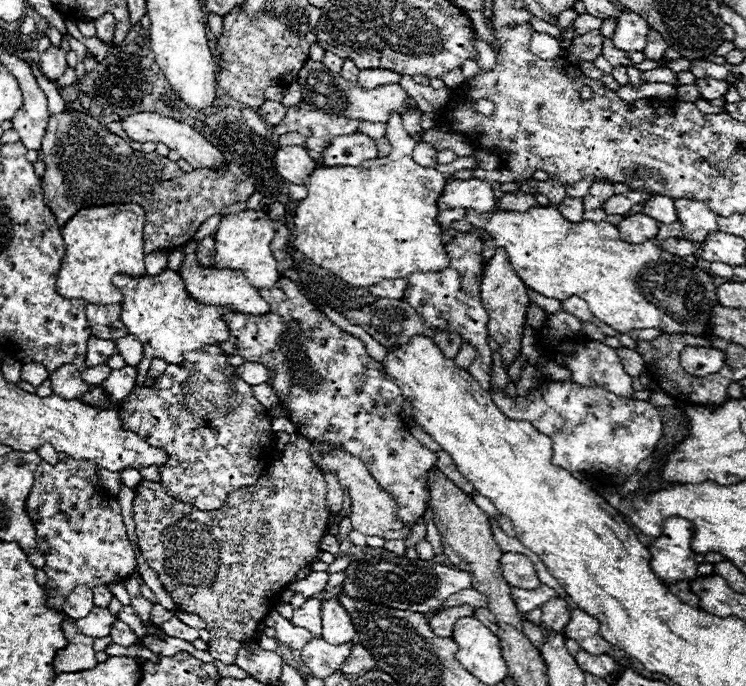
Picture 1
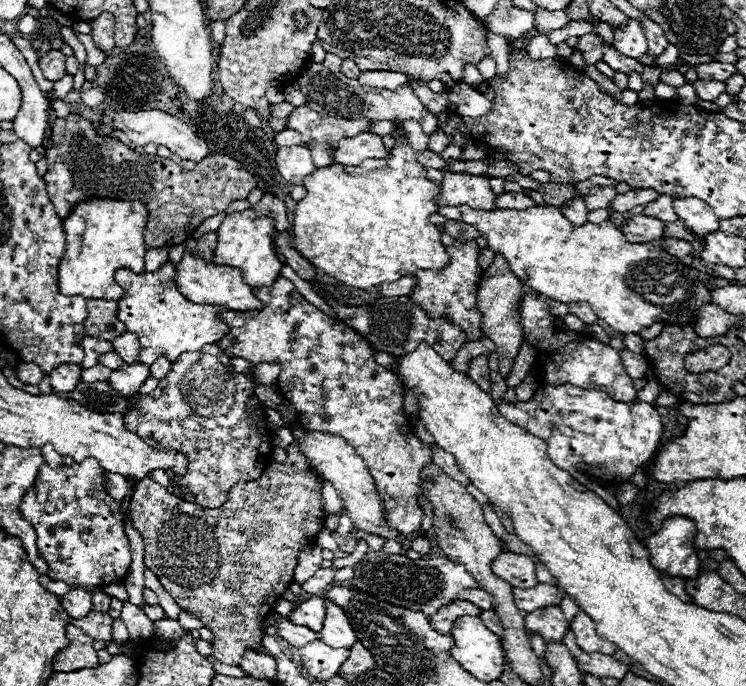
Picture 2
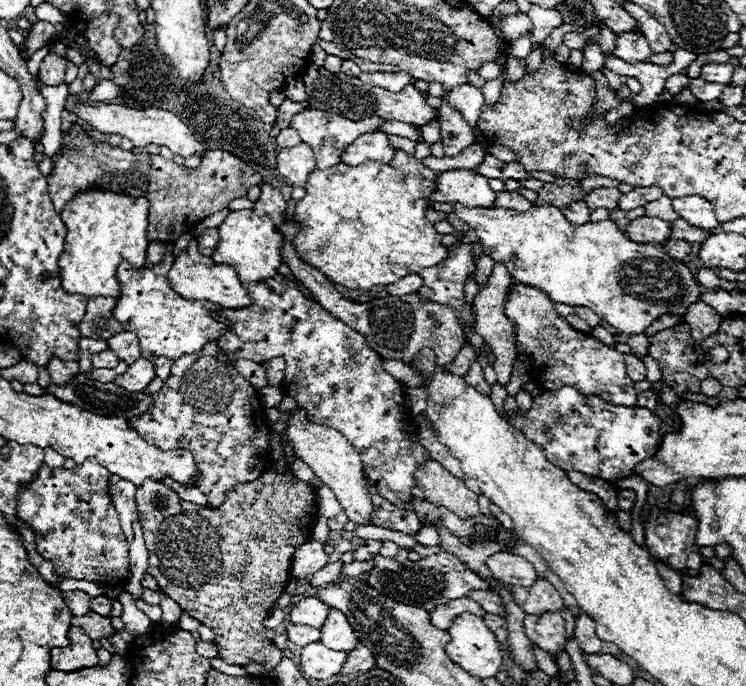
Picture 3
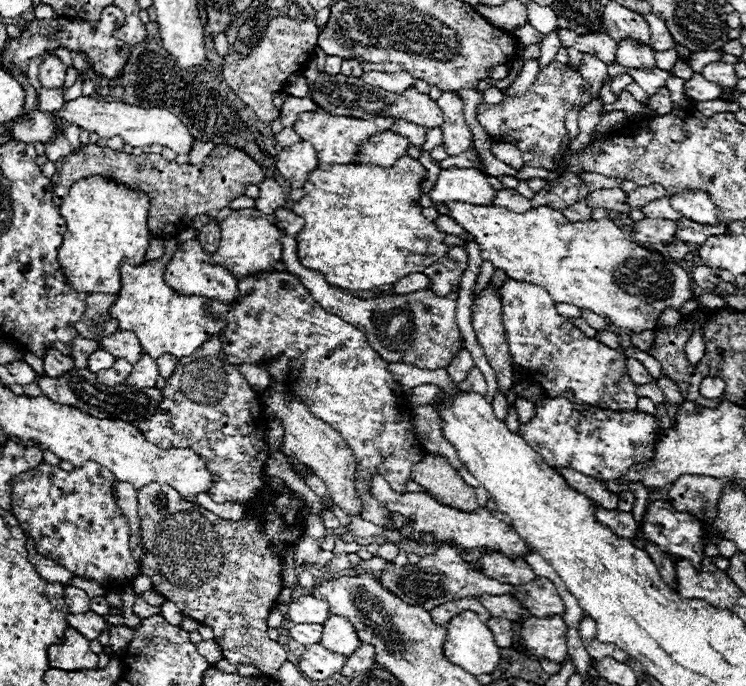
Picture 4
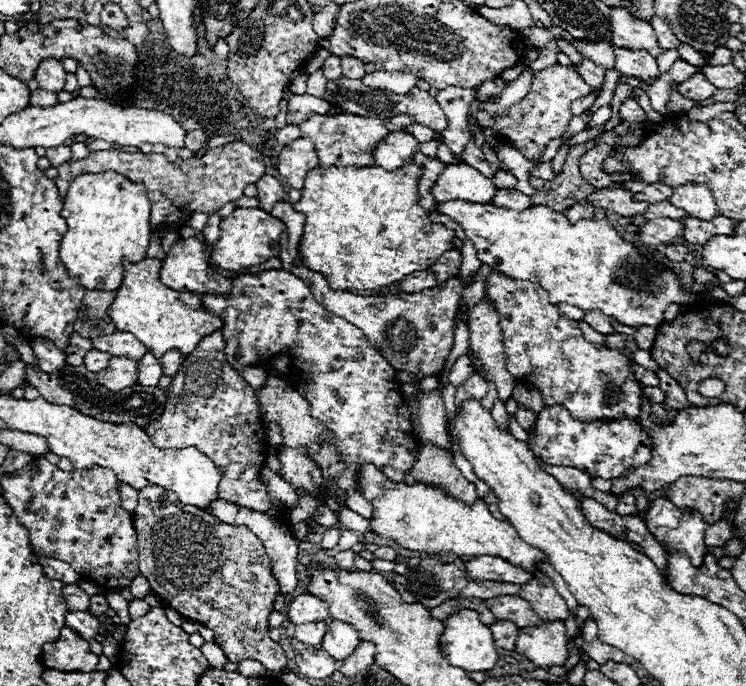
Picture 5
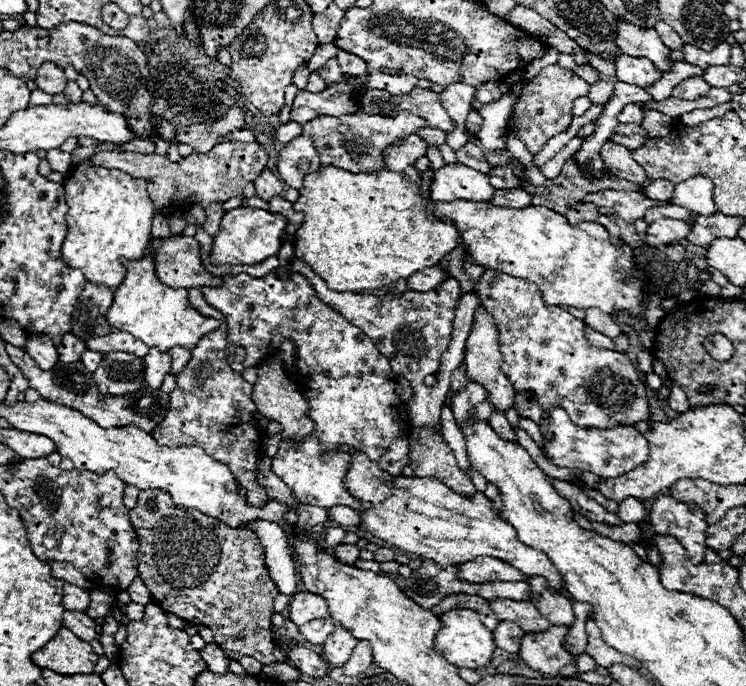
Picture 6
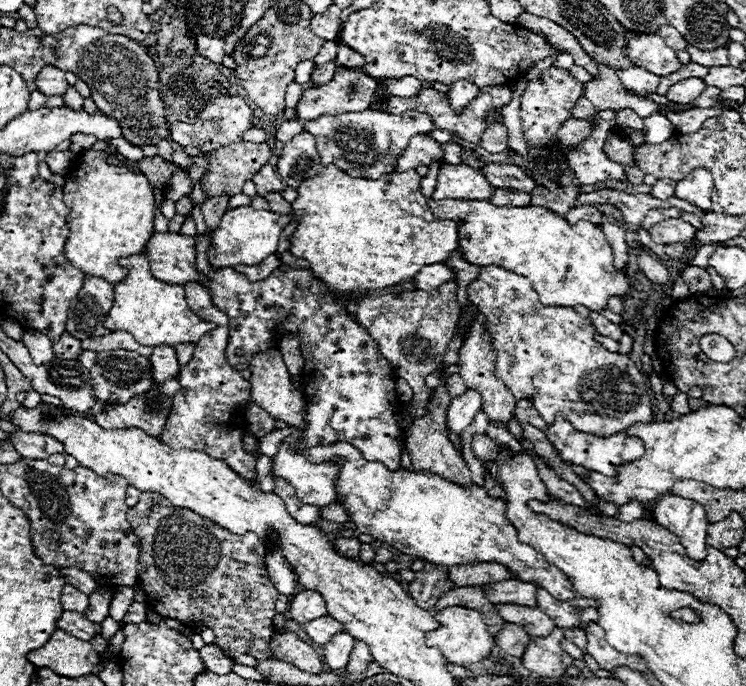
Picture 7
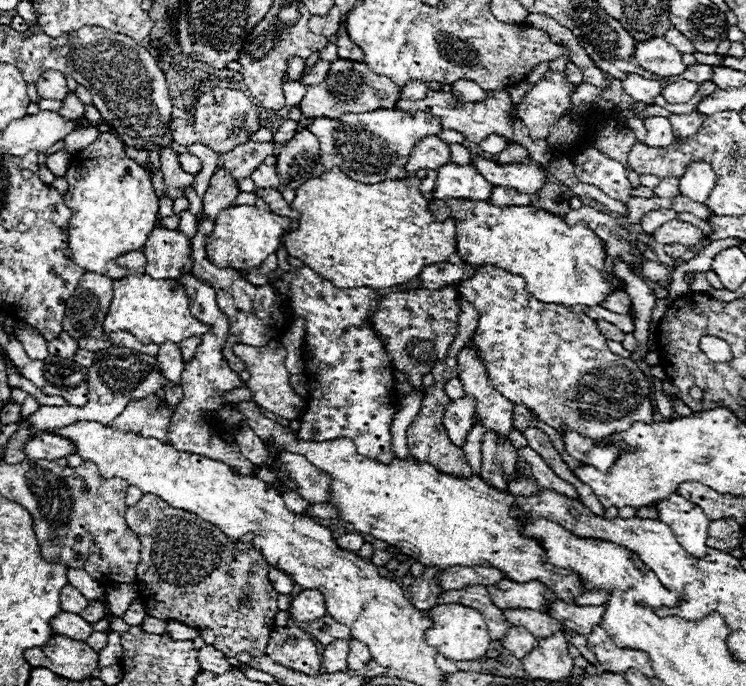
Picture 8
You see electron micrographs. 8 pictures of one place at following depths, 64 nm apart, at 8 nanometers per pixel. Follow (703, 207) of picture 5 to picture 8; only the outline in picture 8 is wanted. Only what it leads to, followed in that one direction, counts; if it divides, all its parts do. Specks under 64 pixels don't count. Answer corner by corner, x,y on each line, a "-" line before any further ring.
694,162
680,178
680,192
690,200
698,200
700,204
706,204
714,184
716,184
716,174
710,168
710,164

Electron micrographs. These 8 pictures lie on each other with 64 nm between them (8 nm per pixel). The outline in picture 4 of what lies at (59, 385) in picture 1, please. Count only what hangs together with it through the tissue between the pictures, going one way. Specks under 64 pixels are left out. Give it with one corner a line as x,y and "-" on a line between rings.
50,348
46,354
44,354
44,372
50,376
50,378
58,378
58,376
64,376
68,370
74,368
74,362
72,358
68,356
62,356
60,352
56,352
54,348

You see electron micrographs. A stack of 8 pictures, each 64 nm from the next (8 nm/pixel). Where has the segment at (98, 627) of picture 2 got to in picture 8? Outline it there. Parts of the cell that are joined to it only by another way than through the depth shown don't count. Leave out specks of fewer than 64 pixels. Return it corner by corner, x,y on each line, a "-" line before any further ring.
60,612
50,620
50,626
54,634
68,636
72,640
86,640
94,630
92,624
88,624
80,614
70,614
70,612

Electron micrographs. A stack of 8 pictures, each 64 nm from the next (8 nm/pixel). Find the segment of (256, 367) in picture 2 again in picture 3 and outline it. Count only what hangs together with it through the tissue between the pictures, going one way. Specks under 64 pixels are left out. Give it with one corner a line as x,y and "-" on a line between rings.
282,358
268,360
268,364
262,364
262,368
266,370
266,380
268,380
270,386
280,386
282,384
284,368
286,368
286,362

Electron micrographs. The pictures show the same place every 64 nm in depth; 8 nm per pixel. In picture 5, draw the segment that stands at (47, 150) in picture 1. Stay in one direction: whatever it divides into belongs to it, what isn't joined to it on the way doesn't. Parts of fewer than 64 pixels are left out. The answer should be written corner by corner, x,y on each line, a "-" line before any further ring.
230,142
210,150
202,158
190,158
180,162
168,162
164,154
128,154
118,150
92,150
82,160
70,160
62,164
58,168
58,176
54,178
54,182
58,184
60,196
64,198
70,182
80,174
94,174
108,170
124,174
128,180
142,182
146,186
148,198
152,202
150,226
156,230
162,228
170,230
174,224
178,226
180,222
184,228
192,212
212,214
218,212
224,204
242,198
244,188
248,184
256,184
264,174
264,162
258,160
262,160
262,156
242,142

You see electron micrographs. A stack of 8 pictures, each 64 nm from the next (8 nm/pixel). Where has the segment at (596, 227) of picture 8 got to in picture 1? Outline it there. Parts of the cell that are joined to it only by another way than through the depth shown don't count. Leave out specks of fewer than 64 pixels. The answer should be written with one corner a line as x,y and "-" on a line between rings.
564,198
562,204
558,204
558,210
560,214
570,220
570,222
580,222
582,220
582,212
584,212
584,206
582,206
582,200
580,198

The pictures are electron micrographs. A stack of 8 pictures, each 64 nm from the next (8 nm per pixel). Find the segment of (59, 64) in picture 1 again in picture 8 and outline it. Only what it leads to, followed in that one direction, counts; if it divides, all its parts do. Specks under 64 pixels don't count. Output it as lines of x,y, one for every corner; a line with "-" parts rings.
54,70
42,72
42,76
36,80
36,88
38,88
38,96
40,98
64,100
66,94
68,94
64,74
62,72
54,72

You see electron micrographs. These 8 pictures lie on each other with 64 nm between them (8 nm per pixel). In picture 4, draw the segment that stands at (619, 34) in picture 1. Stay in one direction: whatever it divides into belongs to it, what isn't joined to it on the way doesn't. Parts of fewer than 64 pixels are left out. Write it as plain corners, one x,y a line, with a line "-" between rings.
620,40
616,50
616,62
626,68
654,68
654,50
646,44
634,44
634,40

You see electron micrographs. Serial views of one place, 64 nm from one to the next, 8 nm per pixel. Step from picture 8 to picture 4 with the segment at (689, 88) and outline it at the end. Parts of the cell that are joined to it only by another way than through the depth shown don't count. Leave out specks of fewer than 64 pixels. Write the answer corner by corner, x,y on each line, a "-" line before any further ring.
694,74
690,80
686,80
684,92
686,92
688,98
704,102
704,100
716,100
716,98
720,98
722,88
718,88
718,84
710,84
708,80
702,80
700,74

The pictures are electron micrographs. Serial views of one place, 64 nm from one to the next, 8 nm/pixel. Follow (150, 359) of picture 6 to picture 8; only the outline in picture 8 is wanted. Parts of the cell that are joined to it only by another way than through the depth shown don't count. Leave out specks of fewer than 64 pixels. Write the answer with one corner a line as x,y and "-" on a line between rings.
174,342
160,344
158,354
156,354
156,360
160,364
160,370
162,370
164,378
178,384
180,382
180,376
182,376
182,370
184,370
184,362
182,362
178,344
174,344

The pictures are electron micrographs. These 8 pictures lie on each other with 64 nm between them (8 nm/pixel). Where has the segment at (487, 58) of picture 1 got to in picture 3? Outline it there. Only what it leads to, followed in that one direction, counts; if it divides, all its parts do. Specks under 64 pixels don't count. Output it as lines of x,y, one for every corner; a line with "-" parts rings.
485,62
478,73
486,80
496,79
501,75
501,68
496,62

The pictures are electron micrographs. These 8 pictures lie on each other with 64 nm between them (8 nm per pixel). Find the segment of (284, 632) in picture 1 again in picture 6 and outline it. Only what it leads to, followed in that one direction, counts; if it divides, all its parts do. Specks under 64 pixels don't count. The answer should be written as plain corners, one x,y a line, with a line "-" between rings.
322,618
322,620
314,620
310,624
302,624
298,626
302,638
310,644
324,644
326,636
334,630
334,622
330,618

